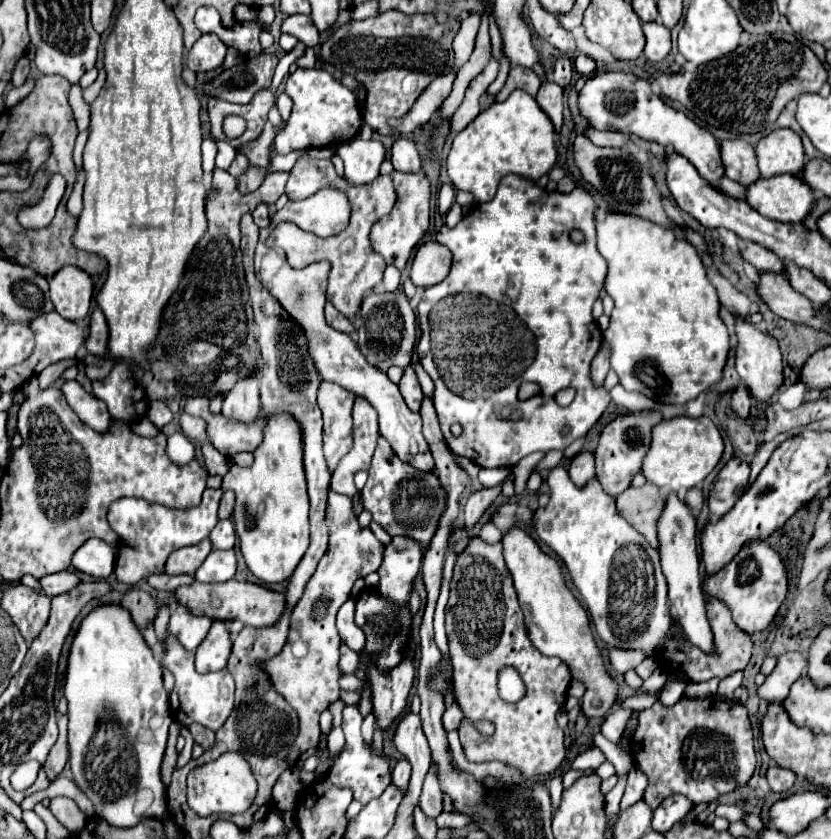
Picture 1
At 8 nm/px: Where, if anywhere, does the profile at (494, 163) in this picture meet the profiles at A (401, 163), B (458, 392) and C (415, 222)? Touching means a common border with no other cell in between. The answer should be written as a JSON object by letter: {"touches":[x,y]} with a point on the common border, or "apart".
{"A":"apart","B":{"touches":[499,183]},"C":"apart"}

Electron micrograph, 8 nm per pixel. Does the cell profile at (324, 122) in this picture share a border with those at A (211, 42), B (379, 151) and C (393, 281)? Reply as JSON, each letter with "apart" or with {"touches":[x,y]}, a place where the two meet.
{"A":"apart","B":{"touches":[345,141]},"C":"apart"}

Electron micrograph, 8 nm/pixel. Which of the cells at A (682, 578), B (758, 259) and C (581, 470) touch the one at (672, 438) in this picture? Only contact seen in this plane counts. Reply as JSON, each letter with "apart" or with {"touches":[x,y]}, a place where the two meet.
{"A":{"touches":[672,491]},"B":"apart","C":"apart"}

